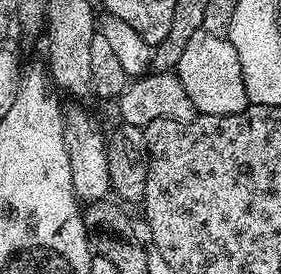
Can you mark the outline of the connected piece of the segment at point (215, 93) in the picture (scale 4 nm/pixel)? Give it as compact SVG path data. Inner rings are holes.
M204 31L191 35L187 47L183 47L183 55L179 55L175 72L198 114L226 117L243 111L250 104L239 55L228 36L216 37Z

